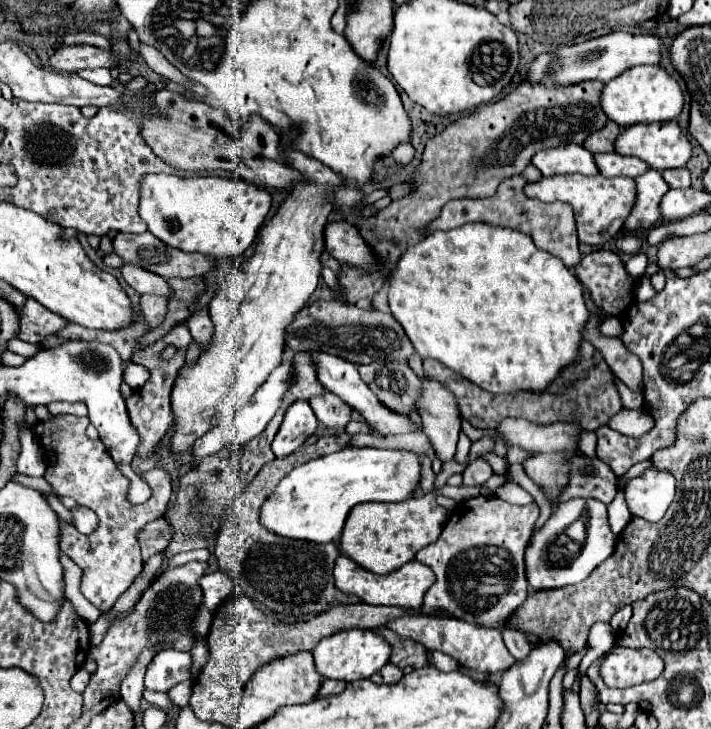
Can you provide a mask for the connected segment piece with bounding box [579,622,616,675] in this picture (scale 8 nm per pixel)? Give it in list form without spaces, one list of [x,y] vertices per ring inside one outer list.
[[[597,622],[590,628],[587,640],[590,647],[579,665],[581,674],[585,675],[592,662],[611,649],[615,638],[609,623]]]

